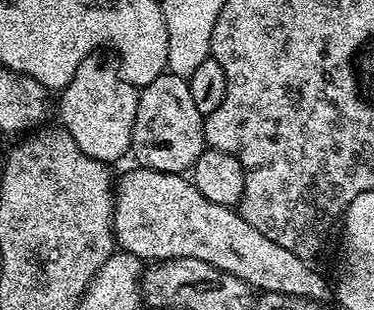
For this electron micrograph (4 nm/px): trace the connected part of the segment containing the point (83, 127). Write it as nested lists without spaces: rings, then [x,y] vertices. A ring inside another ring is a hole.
[[[96,53],[85,57],[81,65],[77,65],[77,73],[73,73],[73,81],[63,88],[59,103],[59,115],[61,125],[71,134],[73,141],[89,157],[108,165],[114,164],[114,159],[119,159],[123,154],[131,151],[131,134],[133,133],[133,121],[137,117],[137,105],[139,104],[139,91],[129,80],[123,78],[120,68],[114,62],[102,59],[102,54]]]

